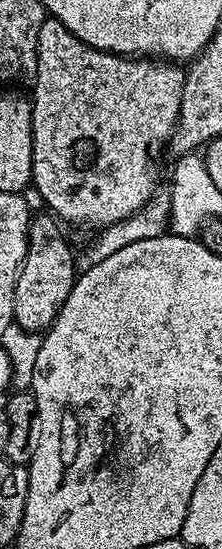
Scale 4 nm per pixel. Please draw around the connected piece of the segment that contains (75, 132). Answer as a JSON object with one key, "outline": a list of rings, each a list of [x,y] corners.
{"outline":[[[45,18],[41,22],[41,34],[37,34],[37,70],[33,77],[35,93],[29,96],[33,126],[31,184],[60,221],[68,225],[88,224],[94,230],[102,230],[146,206],[157,191],[159,164],[155,159],[170,141],[179,121],[186,77],[186,71],[178,63],[102,52],[81,42],[60,20]]]}

